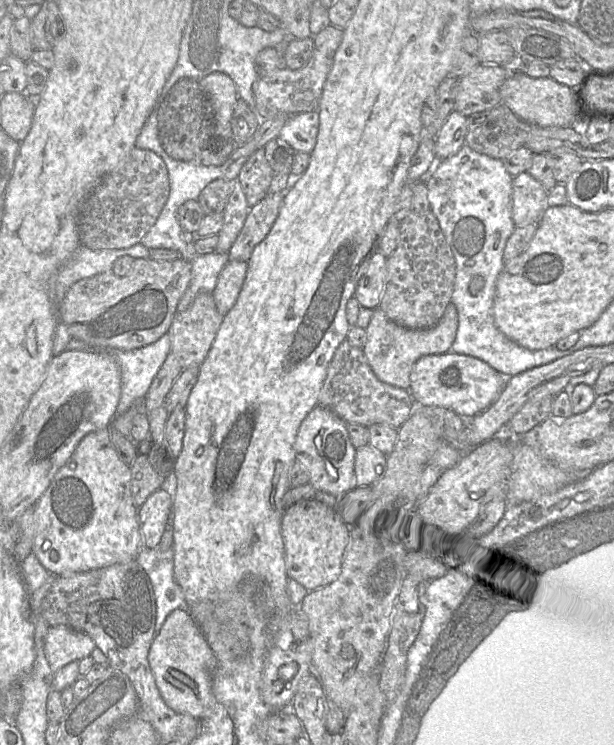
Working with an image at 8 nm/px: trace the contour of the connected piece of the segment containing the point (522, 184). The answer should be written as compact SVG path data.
M528 172L513 177L512 217L517 227L539 224L543 212L548 208L548 192Z

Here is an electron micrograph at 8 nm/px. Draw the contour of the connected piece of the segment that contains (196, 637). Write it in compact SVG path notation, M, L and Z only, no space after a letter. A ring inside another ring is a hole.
M187 609L171 612L148 653L148 662L165 703L177 713L201 719L214 707L212 678L217 659Z

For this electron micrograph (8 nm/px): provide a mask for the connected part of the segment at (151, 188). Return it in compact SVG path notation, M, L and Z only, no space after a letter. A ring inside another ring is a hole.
M134 147L80 206L77 217L80 243L90 249L123 249L140 243L160 215L169 191L163 159L151 150Z

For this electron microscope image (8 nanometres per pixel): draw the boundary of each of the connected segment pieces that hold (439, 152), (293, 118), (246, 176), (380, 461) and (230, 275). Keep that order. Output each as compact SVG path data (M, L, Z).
M453 110L435 137L437 161L445 160L454 155L465 144L467 131L468 117Z
M318 110L290 115L279 136L295 152L310 154L316 144L319 130Z
M264 148L256 150L249 156L237 177L249 207L254 206L267 195L273 175L274 172L266 159Z
M370 444L356 449L356 490L371 488L384 477L387 470L387 455Z
M231 260L221 270L213 297L218 311L224 316L234 306L247 273L247 262Z

